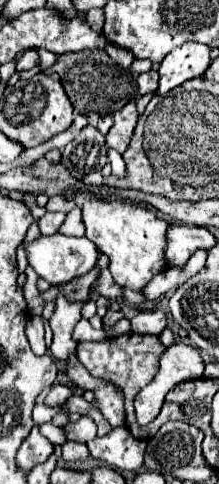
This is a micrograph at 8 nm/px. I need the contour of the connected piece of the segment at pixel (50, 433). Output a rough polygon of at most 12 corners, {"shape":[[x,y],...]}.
{"shape":[[51,422],[41,424],[39,430],[55,446],[67,442],[65,430]]}

